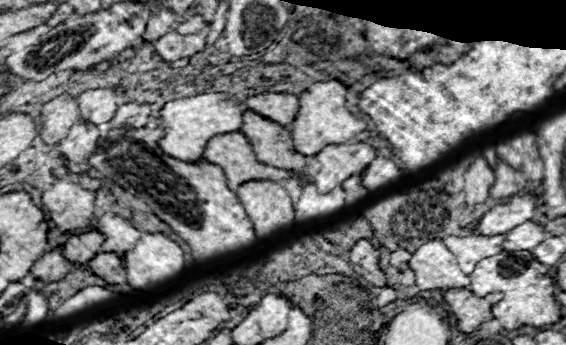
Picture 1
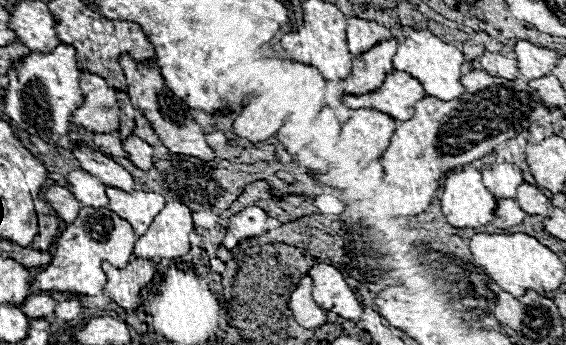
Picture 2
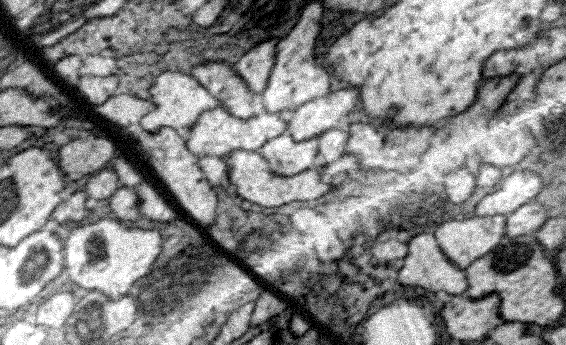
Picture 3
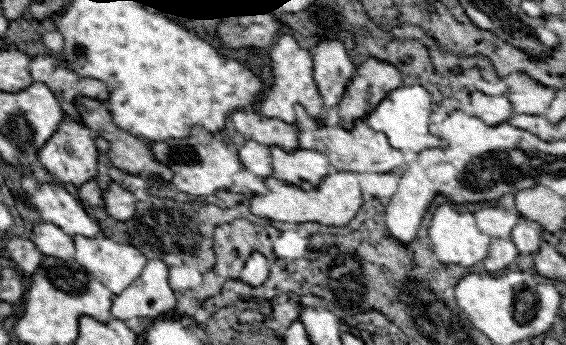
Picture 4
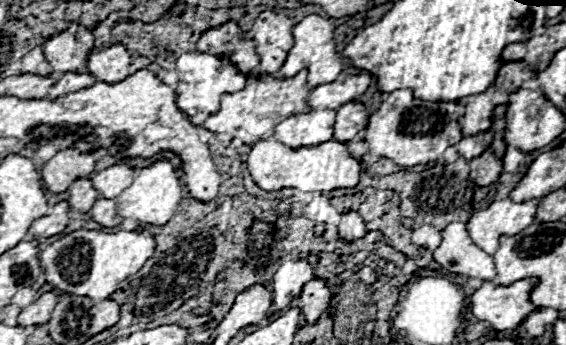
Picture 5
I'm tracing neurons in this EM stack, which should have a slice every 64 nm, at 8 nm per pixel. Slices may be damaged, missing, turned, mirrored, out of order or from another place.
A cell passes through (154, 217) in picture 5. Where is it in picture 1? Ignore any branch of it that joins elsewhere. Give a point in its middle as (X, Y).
(156, 268)

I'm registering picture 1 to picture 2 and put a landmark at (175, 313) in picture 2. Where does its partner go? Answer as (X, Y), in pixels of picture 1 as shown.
(426, 338)

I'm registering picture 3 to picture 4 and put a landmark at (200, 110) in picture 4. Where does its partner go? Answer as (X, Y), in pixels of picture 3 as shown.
(392, 80)

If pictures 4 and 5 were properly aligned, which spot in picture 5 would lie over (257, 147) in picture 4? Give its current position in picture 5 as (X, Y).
(341, 115)

